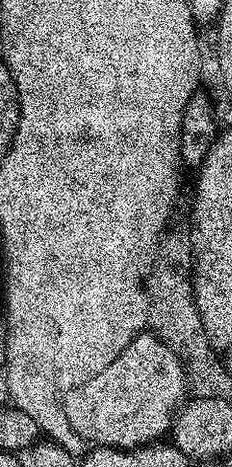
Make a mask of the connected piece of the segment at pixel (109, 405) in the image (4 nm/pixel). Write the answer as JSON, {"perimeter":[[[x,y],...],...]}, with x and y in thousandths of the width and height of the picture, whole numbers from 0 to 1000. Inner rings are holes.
{"perimeter":[[[664,713],[591,717],[569,739],[552,739],[552,747],[534,747],[517,764],[500,764],[500,773],[466,782],[466,790],[414,799],[414,807],[362,816],[362,824],[310,833],[310,842],[284,846],[293,910],[310,910],[310,919],[345,927],[345,936],[362,936],[375,951],[427,957],[573,961],[677,951],[703,938],[737,878],[772,857],[784,829],[776,803],[789,794],[789,771],[772,754],[716,726]]]}

